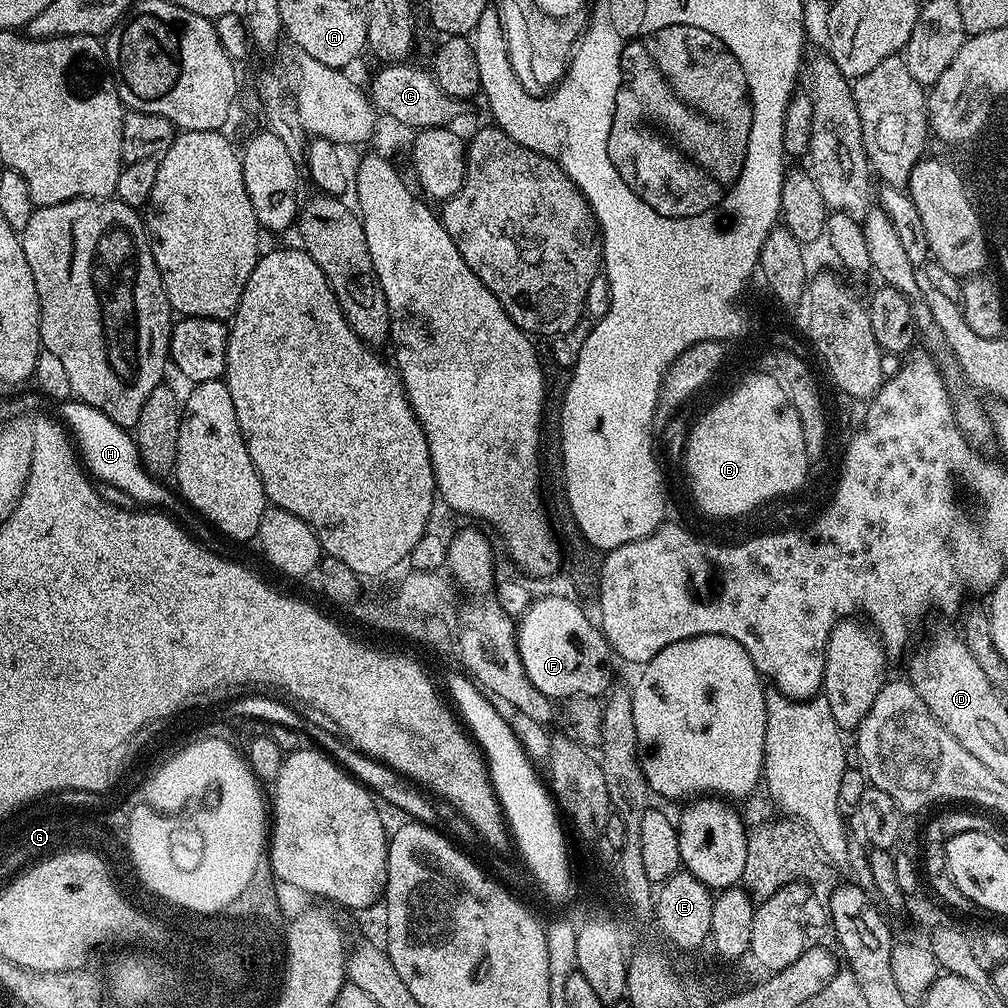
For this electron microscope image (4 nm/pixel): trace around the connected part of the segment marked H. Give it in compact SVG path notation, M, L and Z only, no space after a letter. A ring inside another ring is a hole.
M75 398L61 401L57 408L61 416L59 419L70 433L81 461L93 479L124 492L132 501L138 503L135 505L144 508L168 510L168 507L176 502L173 491L171 494L162 485L165 483L159 482L145 470L135 439L127 429L118 427L112 419L106 417L96 407L82 403Z

